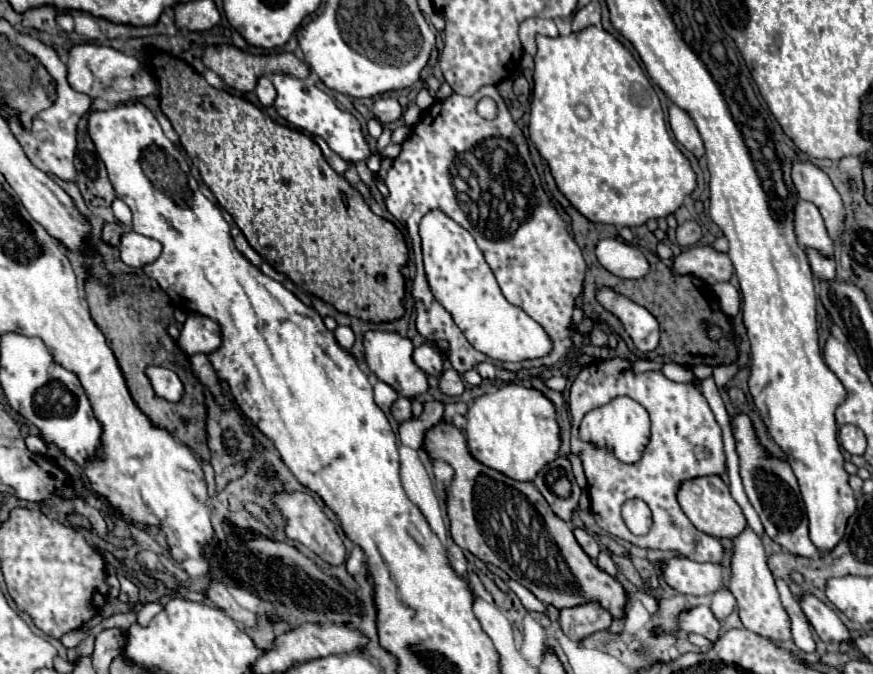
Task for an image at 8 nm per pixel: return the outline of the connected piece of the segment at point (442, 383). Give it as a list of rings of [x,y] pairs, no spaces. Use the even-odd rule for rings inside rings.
[[[444,372],[440,376],[440,380],[438,380],[438,388],[446,396],[460,396],[464,392],[462,376],[460,374],[454,374],[454,372]]]

